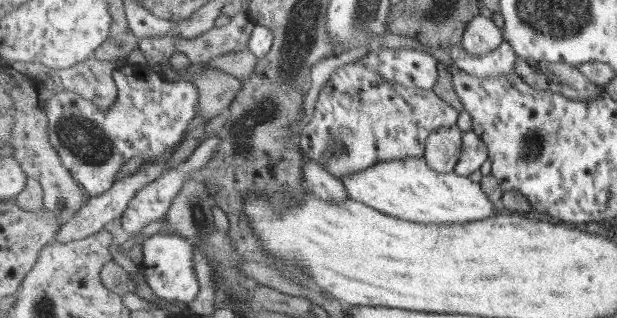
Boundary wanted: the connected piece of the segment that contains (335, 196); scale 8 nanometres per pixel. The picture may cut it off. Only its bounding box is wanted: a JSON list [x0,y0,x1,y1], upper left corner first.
[303,155,347,203]

